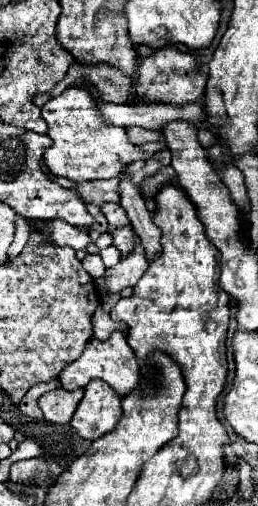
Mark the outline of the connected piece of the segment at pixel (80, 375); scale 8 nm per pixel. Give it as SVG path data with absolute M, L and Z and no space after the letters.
M113 332L107 342L99 342L95 338L89 340L83 354L59 374L61 386L69 392L77 388L85 388L95 378L105 380L119 396L127 396L131 390L139 386L139 362L135 358L135 352L127 344L127 338L123 332Z

